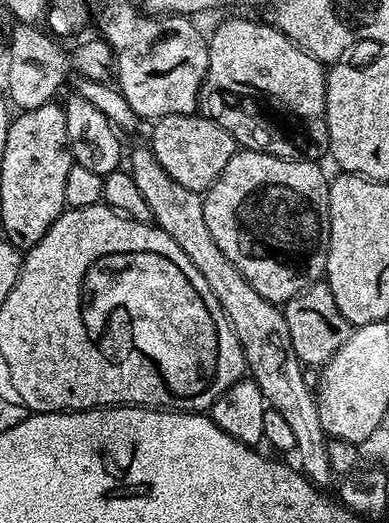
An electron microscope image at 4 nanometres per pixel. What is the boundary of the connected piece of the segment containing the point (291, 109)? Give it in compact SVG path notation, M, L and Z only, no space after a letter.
M236 17L233 21L224 21L216 30L213 31L212 37L207 38L208 43L208 76L207 80L212 81L220 89L231 89L236 99L244 99L240 97L253 97L256 101L261 101L264 105L269 105L276 113L285 113L288 117L293 117L296 121L304 121L304 129L308 132L308 137L312 141L320 141L320 143L327 142L328 140L328 124L324 121L324 108L326 107L326 83L328 82L328 75L326 72L325 62L308 52L308 50L297 45L296 42L290 40L281 29L277 29L275 24L268 23L263 25L260 21L243 21L242 18Z

